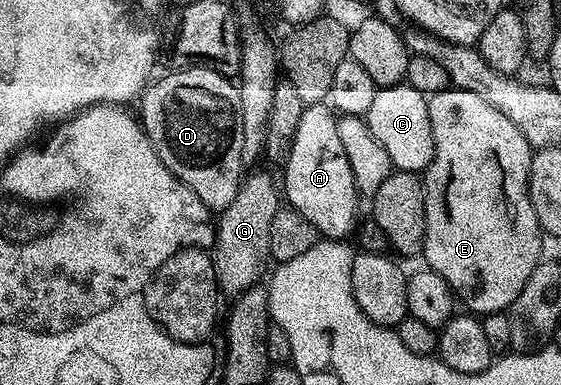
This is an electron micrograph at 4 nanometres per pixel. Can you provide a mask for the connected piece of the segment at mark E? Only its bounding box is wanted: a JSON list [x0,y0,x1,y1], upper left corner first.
[421,87,543,314]

